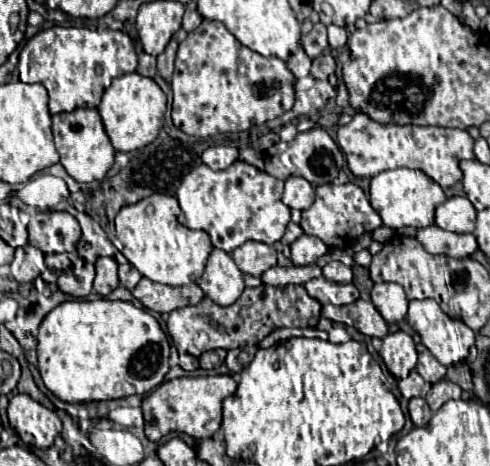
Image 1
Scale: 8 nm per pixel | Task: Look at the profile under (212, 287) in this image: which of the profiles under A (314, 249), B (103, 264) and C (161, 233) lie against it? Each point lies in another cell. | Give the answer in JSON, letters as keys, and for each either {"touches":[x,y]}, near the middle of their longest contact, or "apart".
{"A":"apart","B":"apart","C":{"touches":[205,265]}}

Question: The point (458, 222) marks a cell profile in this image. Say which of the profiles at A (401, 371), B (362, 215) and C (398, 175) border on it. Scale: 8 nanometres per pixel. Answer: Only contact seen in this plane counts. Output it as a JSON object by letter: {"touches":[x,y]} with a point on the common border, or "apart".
{"A":"apart","B":"apart","C":{"touches":[437,206]}}

